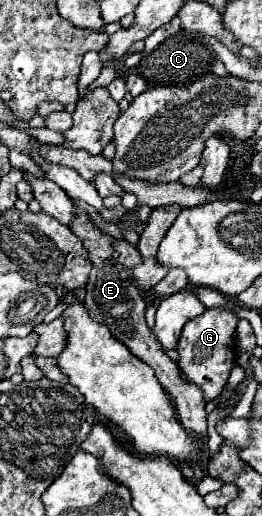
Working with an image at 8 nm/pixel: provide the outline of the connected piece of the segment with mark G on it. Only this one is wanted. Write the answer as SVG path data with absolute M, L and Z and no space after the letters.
M213 307L213 309L205 309L199 317L191 319L185 327L183 327L183 335L181 341L177 345L177 353L179 353L179 367L181 371L195 381L195 385L199 385L205 393L205 401L211 401L215 397L221 395L223 387L227 385L229 373L235 367L235 329L237 329L239 317L225 307Z

